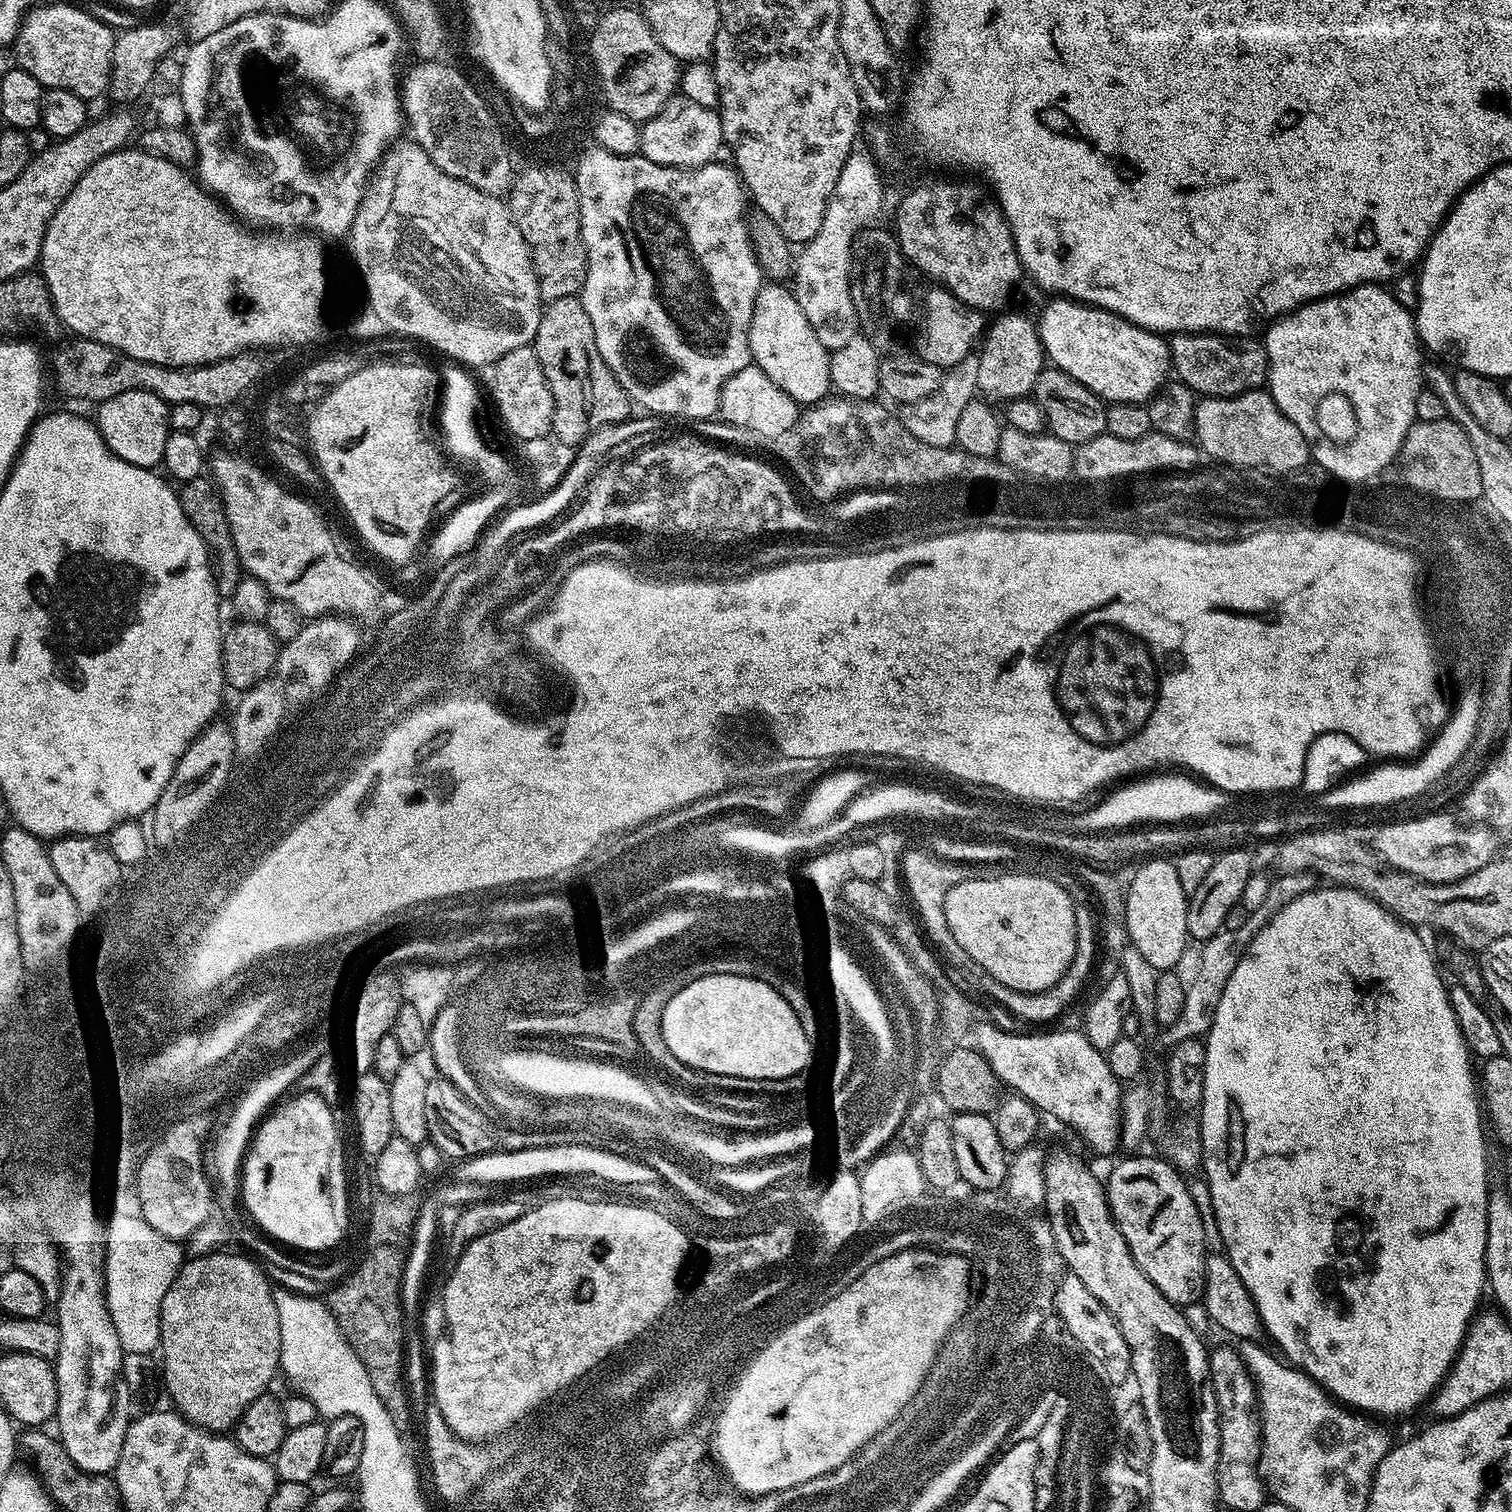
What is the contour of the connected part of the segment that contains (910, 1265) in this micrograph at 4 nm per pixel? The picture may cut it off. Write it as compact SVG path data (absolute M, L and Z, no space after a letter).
M927 1246L908 1248L882 1259L882 1262L875 1262L861 1277L850 1282L846 1290L834 1299L833 1304L824 1306L821 1312L814 1313L810 1319L798 1322L796 1328L789 1329L786 1335L769 1340L766 1351L759 1356L756 1368L750 1370L749 1377L742 1378L742 1384L727 1393L728 1401L725 1402L724 1409L720 1412L720 1421L716 1424L716 1452L720 1455L721 1464L719 1467L728 1471L735 1491L753 1498L770 1492L786 1491L800 1483L826 1476L856 1455L864 1445L883 1431L888 1423L894 1422L899 1417L902 1406L909 1402L909 1397L913 1397L912 1392L916 1392L916 1384L920 1384L920 1376L924 1376L928 1360L932 1360L932 1348L940 1344L940 1336L948 1332L948 1324L952 1324L952 1320L956 1320L956 1316L964 1312L964 1275L962 1258L931 1256Z

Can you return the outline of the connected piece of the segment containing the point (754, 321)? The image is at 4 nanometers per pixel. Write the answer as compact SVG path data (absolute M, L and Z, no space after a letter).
M780 282L761 285L748 327L748 345L753 363L796 403L807 406L829 395L829 349L822 346L814 334L796 296L787 285Z

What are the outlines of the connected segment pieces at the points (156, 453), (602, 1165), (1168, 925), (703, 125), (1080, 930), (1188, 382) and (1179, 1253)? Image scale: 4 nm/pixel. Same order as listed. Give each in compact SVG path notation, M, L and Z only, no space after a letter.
M126 390L126 394L114 394L114 398L99 401L100 408L94 415L96 429L102 434L106 446L118 458L139 468L155 469L163 461L166 438L169 434L168 410L158 394L138 390Z
M563 1144L556 1147L535 1147L534 1150L512 1151L513 1156L520 1156L520 1164L496 1164L496 1186L507 1182L522 1182L542 1176L594 1176L598 1180L635 1188L643 1183L659 1183L658 1168L655 1165L630 1159L623 1155L584 1144Z
M1148 858L1140 866L1141 868L1127 881L1125 922L1128 927L1128 938L1131 947L1136 948L1138 954L1142 954L1142 958L1146 958L1146 962L1150 962L1150 966L1154 966L1157 970L1172 970L1177 967L1175 964L1183 958L1184 947L1190 944L1190 937L1186 930L1186 910L1189 896L1185 894L1181 884L1178 883L1178 870L1171 859Z
M676 94L665 102L660 110L649 120L639 125L639 155L650 162L658 162L675 168L701 168L704 164L713 163L722 152L724 135L722 122L716 108L698 106L690 98Z
M1080 906L1076 910L1076 953L1070 962L1070 966L1064 971L1062 978L1058 978L1058 982L1054 982L1054 986L1050 986L1045 992L1015 992L1012 988L1002 986L1002 982L998 982L993 976L982 981L984 984L988 984L988 988L992 988L991 999L995 1003L1000 1003L1006 1011L1013 1012L1018 1019L1025 1020L1028 1024L1046 1024L1042 1026L1048 1026L1052 1024L1050 1023L1051 1020L1056 1020L1063 1014L1064 1007L1079 994L1084 979L1093 975L1097 960L1098 928L1095 923L1092 925L1091 914L1083 906Z
M1182 332L1173 335L1170 340L1172 354L1171 371L1175 379L1185 384L1197 397L1205 396L1241 396L1243 392L1263 389L1268 383L1268 355L1263 343L1252 336L1221 336L1219 334L1197 334Z
M1128 1154L1128 1157L1106 1176L1106 1191L1108 1205L1112 1211L1112 1217L1116 1228L1126 1238L1126 1246L1130 1246L1130 1254L1134 1262L1158 1286L1162 1295L1177 1306L1184 1304L1199 1305L1204 1298L1206 1286L1206 1262L1209 1258L1209 1250L1206 1244L1206 1234L1203 1232L1202 1218L1199 1217L1198 1207L1191 1197L1191 1190L1185 1177L1177 1172L1176 1167L1159 1155L1136 1156L1140 1154Z

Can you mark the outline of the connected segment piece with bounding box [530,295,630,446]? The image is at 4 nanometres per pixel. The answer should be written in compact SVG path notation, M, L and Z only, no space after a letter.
M579 295L549 300L543 305L538 330L530 347L538 354L542 374L546 374L546 382L554 398L551 430L553 437L557 436L564 444L579 446L599 427L622 423L629 419L630 398L625 394L623 386L616 381L606 362L602 362L602 354L598 354L598 346L594 342L594 326L590 326L586 306L582 306Z

